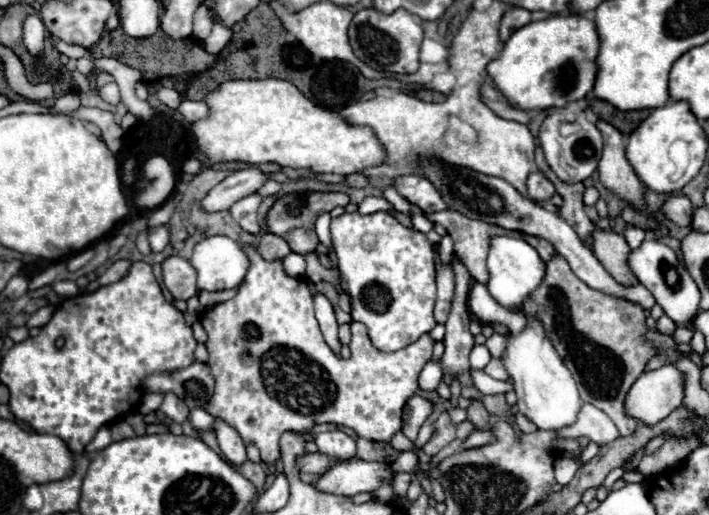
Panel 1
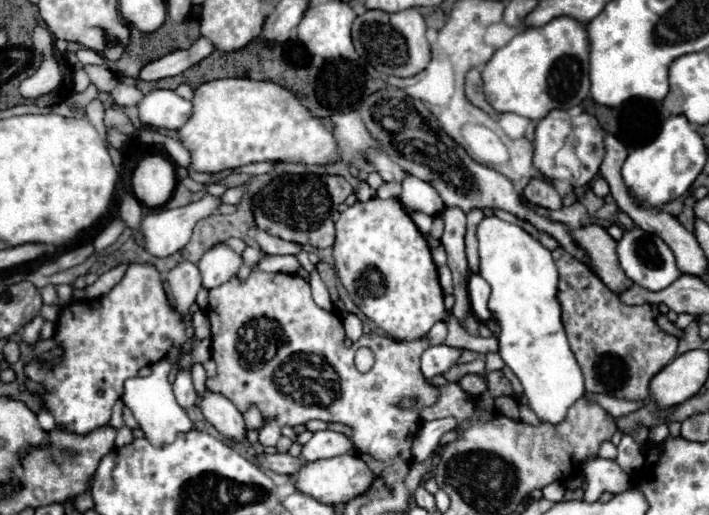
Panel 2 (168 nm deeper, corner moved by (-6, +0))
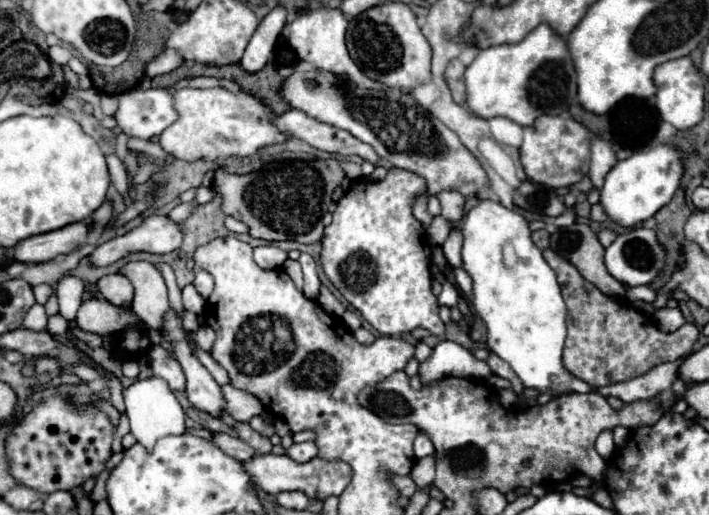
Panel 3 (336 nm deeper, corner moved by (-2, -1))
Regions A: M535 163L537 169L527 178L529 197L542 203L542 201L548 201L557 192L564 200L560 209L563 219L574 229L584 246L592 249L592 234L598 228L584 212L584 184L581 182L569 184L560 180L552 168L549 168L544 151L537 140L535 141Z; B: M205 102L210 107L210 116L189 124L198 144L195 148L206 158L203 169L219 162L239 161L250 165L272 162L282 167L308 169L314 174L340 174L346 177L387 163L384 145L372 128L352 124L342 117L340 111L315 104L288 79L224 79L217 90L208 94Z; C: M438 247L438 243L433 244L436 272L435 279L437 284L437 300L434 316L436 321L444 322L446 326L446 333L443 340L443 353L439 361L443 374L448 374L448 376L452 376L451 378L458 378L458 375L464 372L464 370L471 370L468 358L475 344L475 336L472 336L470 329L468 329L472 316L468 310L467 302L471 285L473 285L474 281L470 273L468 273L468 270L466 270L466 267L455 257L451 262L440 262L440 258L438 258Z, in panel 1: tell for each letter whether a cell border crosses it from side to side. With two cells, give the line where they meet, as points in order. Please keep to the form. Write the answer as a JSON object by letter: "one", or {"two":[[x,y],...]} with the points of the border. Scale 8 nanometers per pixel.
{"A":{"two":[[537,169],[554,186],[555,191]]},"B":"one","C":{"two":[[453,261],[454,288],[452,305],[444,322]]}}

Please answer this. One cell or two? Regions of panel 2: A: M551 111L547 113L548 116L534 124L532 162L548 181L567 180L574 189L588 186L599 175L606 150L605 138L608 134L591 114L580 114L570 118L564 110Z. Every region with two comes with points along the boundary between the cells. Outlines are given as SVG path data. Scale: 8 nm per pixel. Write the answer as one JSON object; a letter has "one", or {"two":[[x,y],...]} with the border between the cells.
{"A":"one"}

